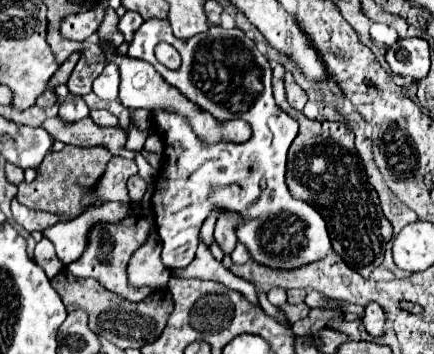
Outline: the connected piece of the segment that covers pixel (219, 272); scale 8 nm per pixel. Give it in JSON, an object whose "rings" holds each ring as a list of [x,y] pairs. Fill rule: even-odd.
{"rings":[[[199,236],[199,244],[196,251],[195,259],[183,270],[175,270],[173,276],[175,278],[199,278],[199,280],[213,280],[213,282],[221,282],[225,288],[239,292],[241,296],[245,296],[251,304],[259,306],[259,296],[255,292],[255,288],[251,288],[249,282],[233,276],[221,262],[217,262],[209,248],[205,248],[205,244],[201,242]]]}

